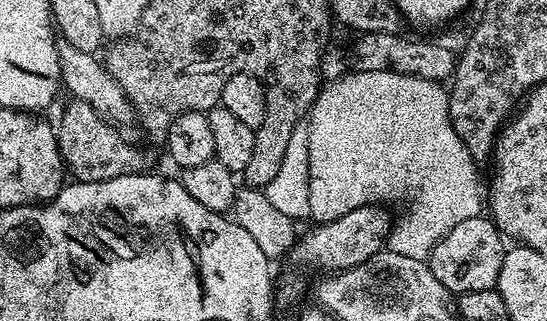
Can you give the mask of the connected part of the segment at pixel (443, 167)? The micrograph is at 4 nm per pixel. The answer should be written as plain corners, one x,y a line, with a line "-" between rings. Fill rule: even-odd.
348,70
345,76
329,84
327,81
321,87
306,123
309,130
309,217
316,224
337,220
342,214
350,214
350,210
367,204
380,206
380,198
396,190
395,203
404,207
404,213
395,217
387,247
406,254
406,258
427,261
433,246
450,234
458,222
481,215
481,169
450,122
448,92
443,83
398,74
394,70

